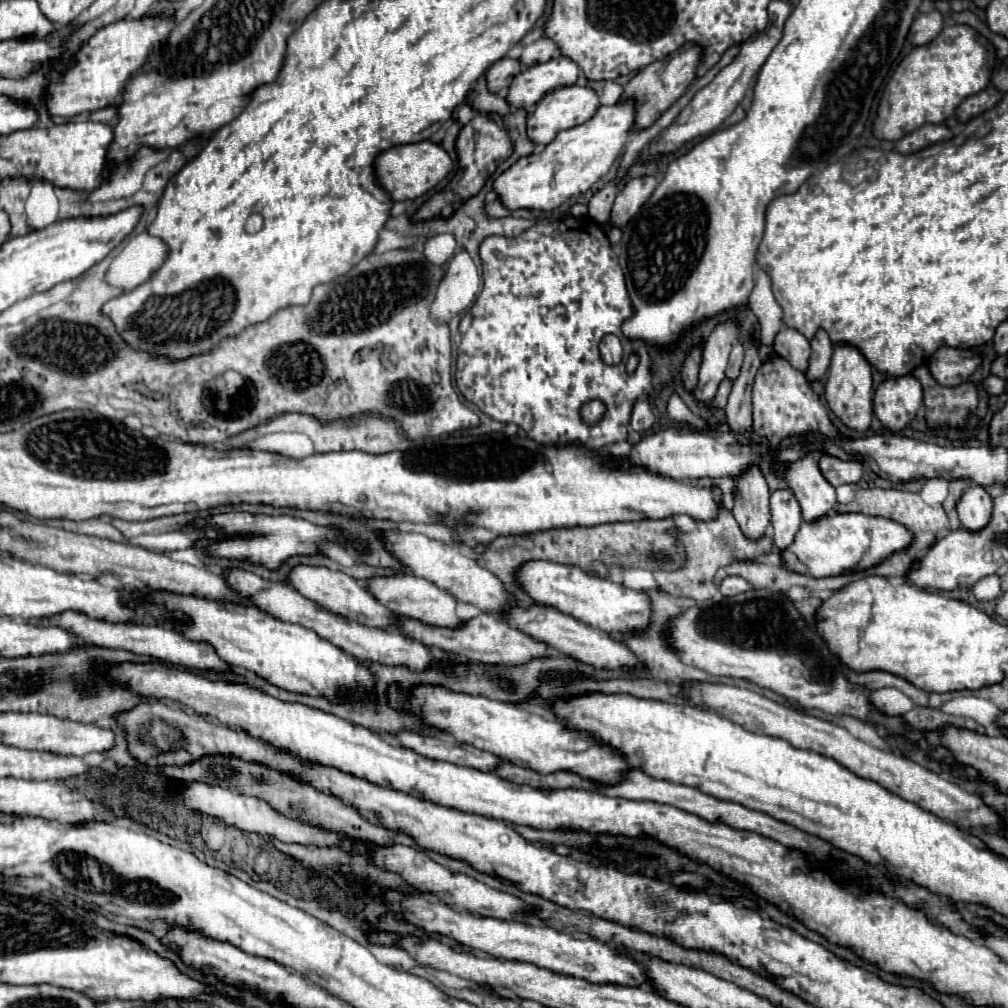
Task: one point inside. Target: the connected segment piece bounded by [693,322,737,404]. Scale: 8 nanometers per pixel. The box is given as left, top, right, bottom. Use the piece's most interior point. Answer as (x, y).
(717, 349)

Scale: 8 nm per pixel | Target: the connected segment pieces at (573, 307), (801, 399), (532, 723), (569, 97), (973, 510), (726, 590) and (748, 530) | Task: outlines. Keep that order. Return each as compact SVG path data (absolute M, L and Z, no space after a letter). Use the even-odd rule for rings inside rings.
M563 216L555 222L549 220L539 220L533 228L525 230L525 234L517 236L517 238L485 238L485 242L481 244L481 260L483 260L483 290L477 296L473 308L463 316L461 324L459 324L459 332L461 332L461 344L459 344L459 356L457 356L457 388L461 390L461 394L473 402L481 412L485 412L487 416L491 416L497 422L513 422L517 424L521 430L525 430L525 434L529 438L533 438L535 442L545 442L545 444L569 444L569 442L583 442L587 448L597 450L615 442L621 442L627 438L627 426L629 426L629 410L633 408L633 402L641 396L647 396L651 392L651 358L647 352L647 346L643 342L633 342L627 340L621 334L621 322L625 318L631 316L631 302L627 298L627 288L625 288L625 278L623 278L623 270L617 262L617 254L615 250L609 246L607 234L591 220L591 218L573 218L573 216ZM613 332L615 336L621 338L621 344L625 348L625 356L637 352L639 354L639 366L637 370L629 376L625 372L625 362L617 364L617 366L607 366L601 356L599 356L599 342L603 338L603 334ZM599 398L605 402L607 412L605 418L595 424L595 426L587 426L581 422L579 418L579 408L583 402Z
M773 356L769 358L757 372L753 382L752 396L753 431L766 439L773 448L789 436L803 436L803 434L823 434L829 438L839 436L835 426L829 420L827 408L821 398L809 388L805 374L795 370L785 358Z
M417 686L411 692L391 688L389 704L393 708L409 708L421 714L421 718L437 730L447 732L461 742L473 744L479 750L497 754L515 766L531 768L539 774L563 770L575 772L581 778L591 780L599 786L613 786L619 784L631 770L629 762L619 750L597 740L589 732L569 728L557 718L545 716L545 710L539 708L535 702L513 706L483 696L459 694L443 686Z
M589 86L557 88L553 92L545 94L545 98L541 98L541 102L537 104L535 112L529 116L529 120L527 120L527 136L535 144L549 144L549 142L555 140L555 136L561 130L569 130L569 128L575 128L575 126L587 122L595 114L597 106L599 106L599 98Z
M971 486L957 502L957 514L965 530L979 532L991 522L993 500L981 486Z
M729 576L729 578L725 578L725 580L721 582L721 586L719 586L719 590L721 590L723 596L741 594L741 592L745 592L745 590L749 590L749 588L751 588L749 582L743 580L743 578L739 578L739 576Z
M755 466L749 470L749 474L741 474L737 478L737 498L733 506L733 516L741 528L741 532L749 540L759 540L765 536L765 530L771 522L769 512L769 488L761 474L761 470Z

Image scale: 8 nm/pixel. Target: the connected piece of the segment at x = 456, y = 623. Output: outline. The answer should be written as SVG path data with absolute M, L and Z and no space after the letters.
M403 574L399 578L395 578L395 576L389 576L389 578L373 578L373 580L369 580L369 590L373 590L373 596L383 606L389 606L391 610L399 612L401 616L419 620L423 624L441 626L441 628L461 628L465 624L465 620L461 620L455 614L457 598L451 592L435 586L433 582L429 582L425 578L417 578L417 576L411 576L411 574Z

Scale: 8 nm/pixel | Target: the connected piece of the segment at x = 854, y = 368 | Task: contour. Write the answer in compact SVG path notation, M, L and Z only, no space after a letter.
M847 344L835 346L831 366L829 366L829 376L825 384L825 400L833 414L851 430L865 432L871 426L873 418L873 380L871 380L871 366L863 358L863 354Z

